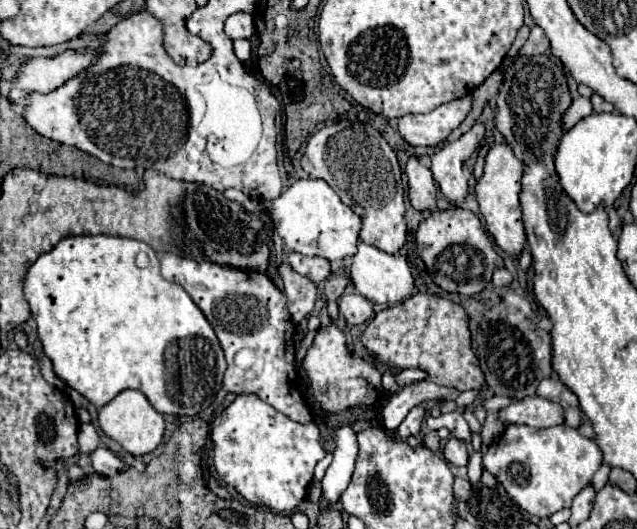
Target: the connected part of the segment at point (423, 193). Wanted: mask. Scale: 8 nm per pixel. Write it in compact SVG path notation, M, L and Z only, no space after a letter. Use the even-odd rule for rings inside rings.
M411 156L407 160L405 172L409 178L411 206L419 208L419 210L435 210L437 208L437 202L435 202L437 188L435 188L435 180L431 176L431 170L417 156Z

